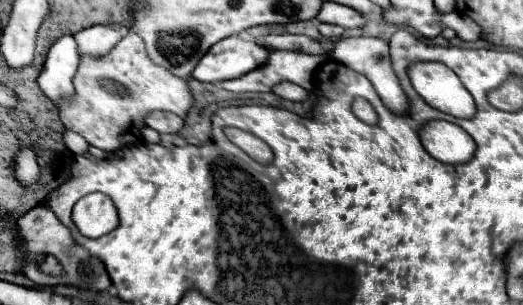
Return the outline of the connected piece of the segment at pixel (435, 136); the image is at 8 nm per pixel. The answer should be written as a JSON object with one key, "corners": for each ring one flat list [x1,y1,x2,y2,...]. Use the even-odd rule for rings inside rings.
{"corners":[[431,121,421,129,423,147,441,163,467,163,475,143,467,131,447,121]]}

